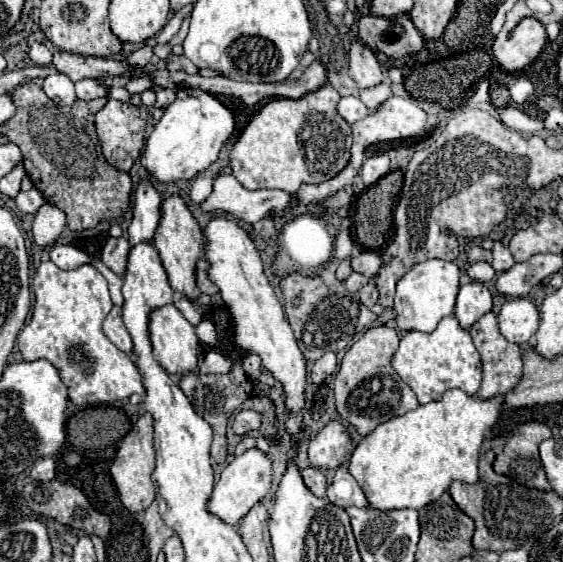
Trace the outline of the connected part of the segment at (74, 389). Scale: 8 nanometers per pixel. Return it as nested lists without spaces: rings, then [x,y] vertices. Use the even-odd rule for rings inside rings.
[[[47,261],[37,267],[31,287],[37,299],[33,317],[17,335],[17,347],[25,361],[47,359],[53,363],[69,389],[69,401],[79,407],[121,401],[131,393],[145,395],[141,373],[101,329],[113,303],[107,281],[95,267],[81,265],[63,271],[53,261]]]

